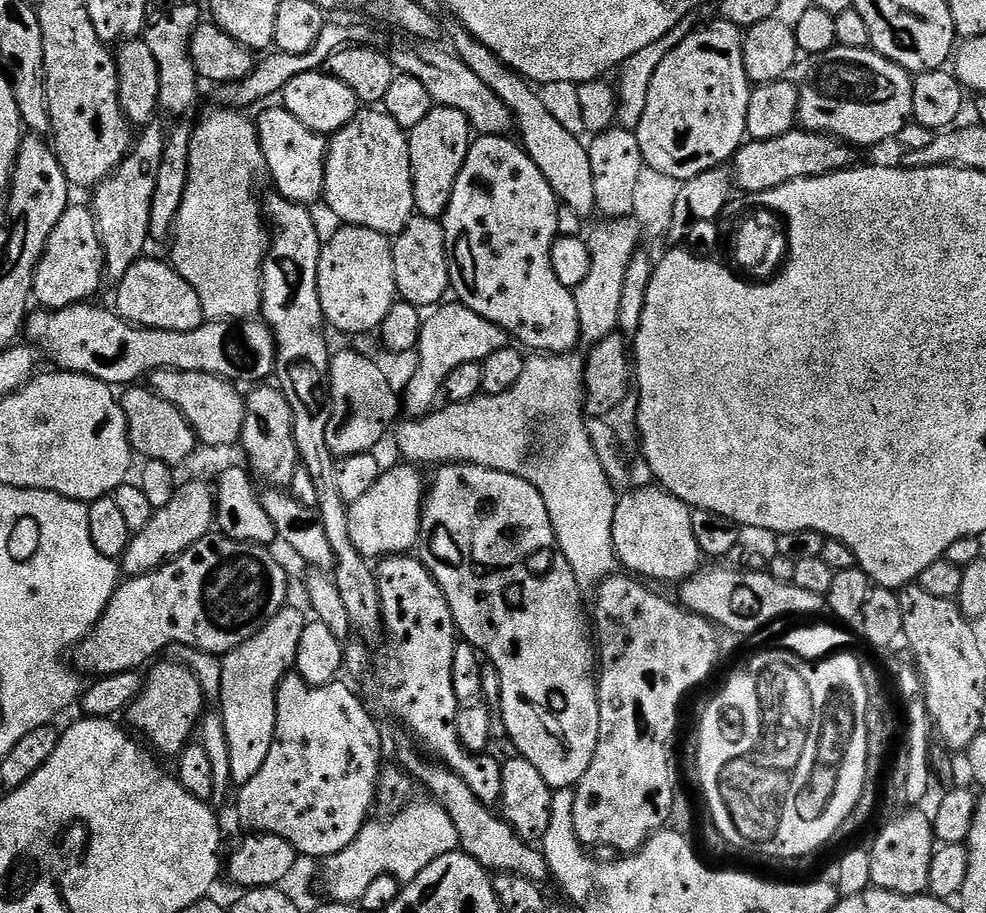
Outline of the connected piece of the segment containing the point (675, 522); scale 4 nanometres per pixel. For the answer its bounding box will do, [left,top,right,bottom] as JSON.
[614,487,702,580]

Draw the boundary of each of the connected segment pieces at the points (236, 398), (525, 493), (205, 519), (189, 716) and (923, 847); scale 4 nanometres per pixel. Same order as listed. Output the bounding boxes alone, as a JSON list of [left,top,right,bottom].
[[150,370,246,447],[420,464,598,790],[122,479,217,578],[126,662,206,758],[870,810,938,896]]

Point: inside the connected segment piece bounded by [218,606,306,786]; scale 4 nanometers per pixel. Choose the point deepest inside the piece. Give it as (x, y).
(251, 673)

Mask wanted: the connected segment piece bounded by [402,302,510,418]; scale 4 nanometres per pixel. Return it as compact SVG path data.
M445 303L436 310L441 312L433 311L433 316L429 315L422 326L418 349L420 361L416 364L416 373L408 380L408 389L402 392L402 408L409 417L427 416L441 403L444 383L450 374L454 374L454 370L458 370L458 366L479 364L496 350L509 347L508 333L503 332L497 324L482 318L482 314L474 314L474 310L465 304L451 303Z

